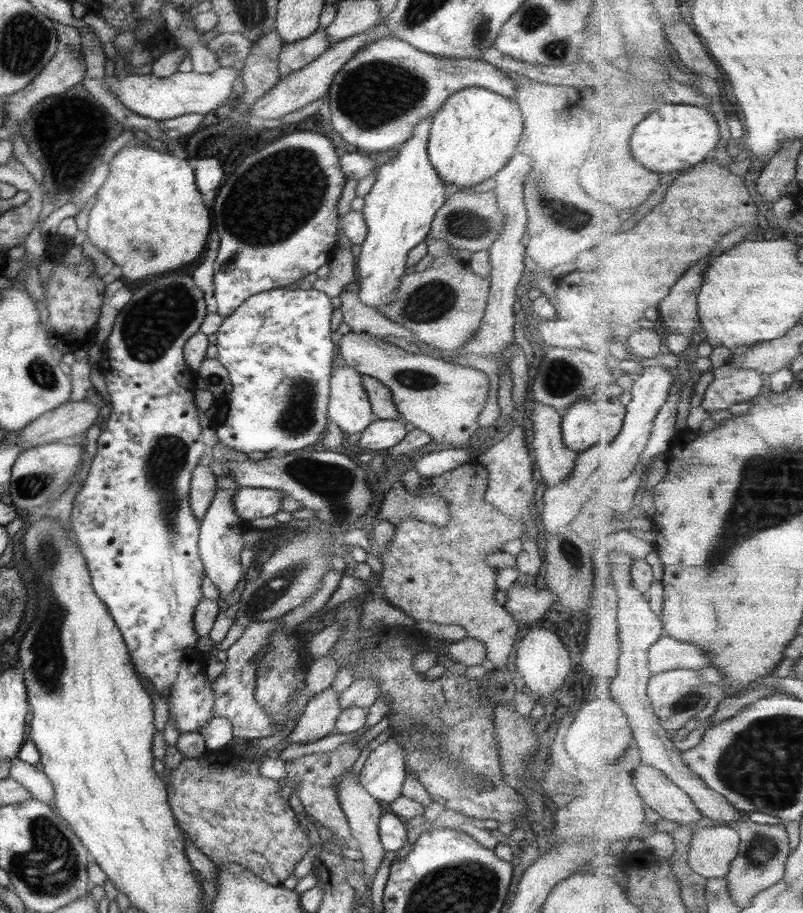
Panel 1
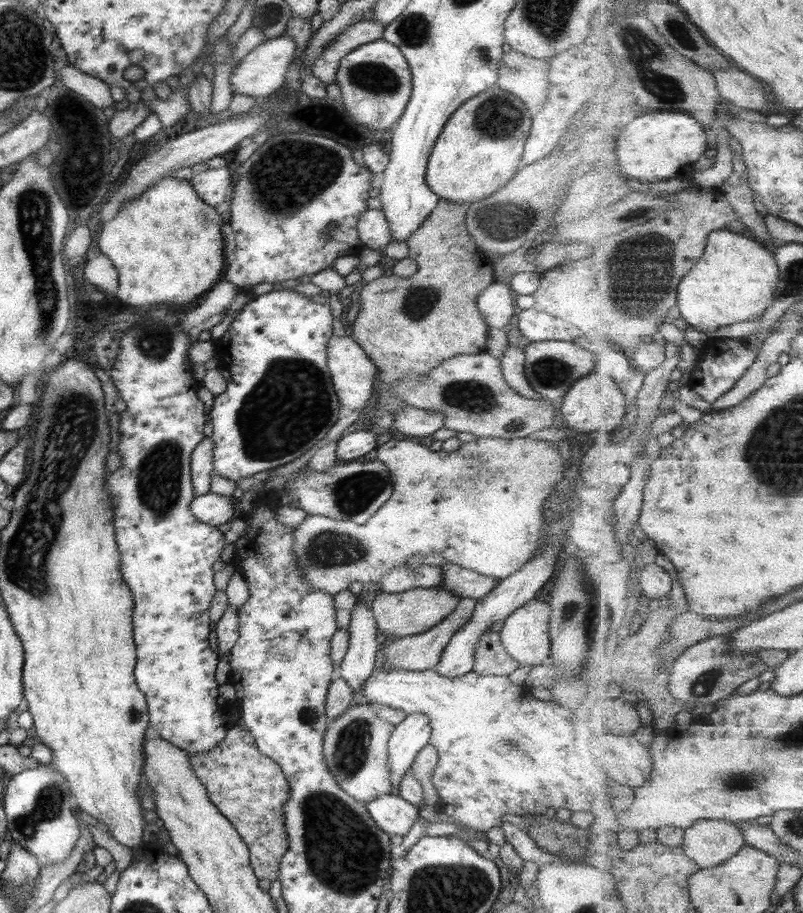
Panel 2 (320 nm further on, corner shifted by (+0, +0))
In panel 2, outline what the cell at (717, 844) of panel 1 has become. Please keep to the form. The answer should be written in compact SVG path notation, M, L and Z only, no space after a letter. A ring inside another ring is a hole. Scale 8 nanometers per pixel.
M701 818L686 829L682 847L700 869L707 869L726 863L746 845L746 836L738 824Z

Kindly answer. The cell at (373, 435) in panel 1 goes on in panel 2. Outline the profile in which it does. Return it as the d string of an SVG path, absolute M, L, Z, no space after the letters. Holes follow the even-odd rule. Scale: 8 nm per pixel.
M350 429L349 432L343 434L343 436L336 441L335 459L339 463L355 461L356 458L375 449L381 440L381 438L378 438L369 430Z

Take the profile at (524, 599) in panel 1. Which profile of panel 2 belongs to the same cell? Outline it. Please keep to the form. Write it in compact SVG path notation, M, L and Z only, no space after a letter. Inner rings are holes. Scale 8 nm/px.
M440 564L441 582L437 588L447 591L460 598L474 598L485 596L499 582L499 579L477 574L472 570L457 564Z

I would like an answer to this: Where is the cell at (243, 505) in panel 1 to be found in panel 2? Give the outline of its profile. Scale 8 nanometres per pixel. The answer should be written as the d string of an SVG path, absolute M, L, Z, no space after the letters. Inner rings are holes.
M207 492L194 496L189 503L189 512L199 523L213 527L230 522L233 519L233 497L225 497Z

